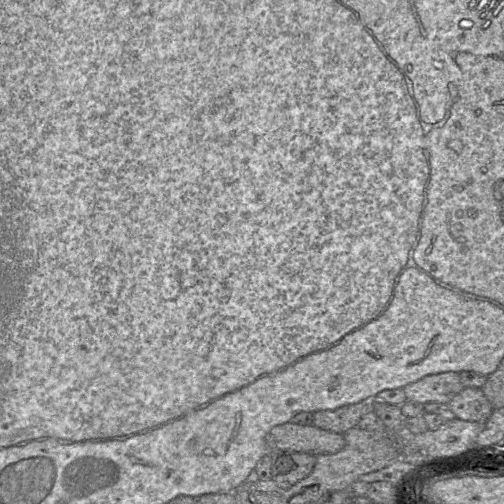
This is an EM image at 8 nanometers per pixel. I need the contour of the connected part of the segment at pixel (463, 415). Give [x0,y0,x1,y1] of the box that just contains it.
[449,387,493,422]

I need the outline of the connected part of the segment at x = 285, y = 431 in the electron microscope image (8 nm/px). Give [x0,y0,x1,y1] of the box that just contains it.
[265,422,345,455]

